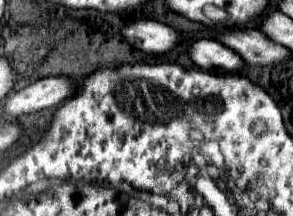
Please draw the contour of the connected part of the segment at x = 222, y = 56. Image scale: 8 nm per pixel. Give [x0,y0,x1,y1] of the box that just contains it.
[188,38,244,72]

